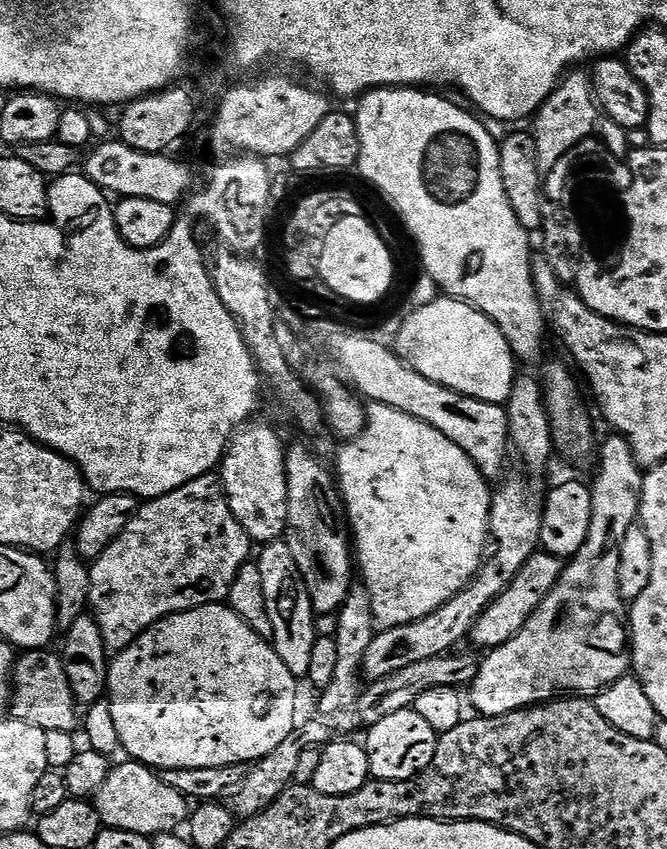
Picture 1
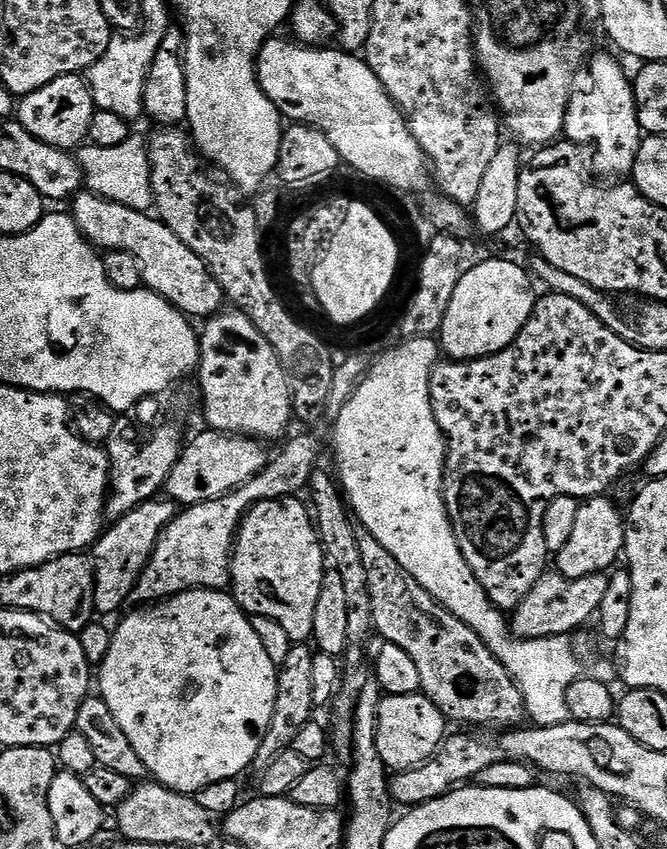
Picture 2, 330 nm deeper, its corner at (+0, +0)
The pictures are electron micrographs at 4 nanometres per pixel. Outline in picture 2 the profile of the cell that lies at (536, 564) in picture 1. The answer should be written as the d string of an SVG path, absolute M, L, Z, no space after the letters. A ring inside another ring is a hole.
M607 495L594 496L581 503L578 510L578 522L574 522L570 542L554 556L555 571L559 572L561 576L571 580L599 576L607 573L613 567L611 564L616 559L618 561L621 559L624 550L626 516L623 511L620 513L608 499Z

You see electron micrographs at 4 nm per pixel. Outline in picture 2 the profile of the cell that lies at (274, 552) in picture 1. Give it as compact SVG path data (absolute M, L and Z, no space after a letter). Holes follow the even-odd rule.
M289 498L286 500L264 500L262 503L254 505L241 523L240 531L236 537L236 546L232 549L231 595L236 597L236 601L240 603L240 607L248 613L249 617L261 616L262 618L271 618L274 622L278 622L278 626L282 626L282 630L286 630L286 634L290 634L293 645L308 644L312 640L314 609L318 607L318 594L322 594L326 575L326 561L324 548L320 544L320 534L316 530L316 522L309 505L305 501L304 504L300 501L300 498Z

